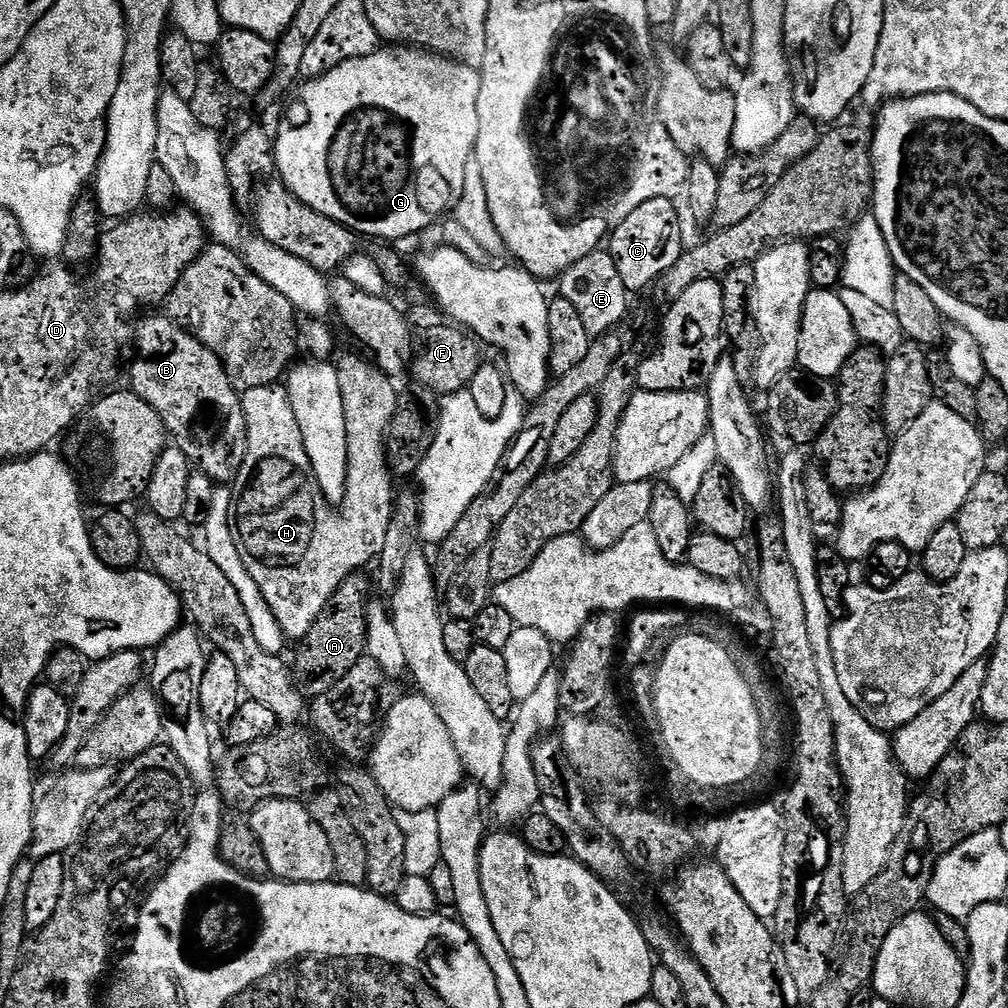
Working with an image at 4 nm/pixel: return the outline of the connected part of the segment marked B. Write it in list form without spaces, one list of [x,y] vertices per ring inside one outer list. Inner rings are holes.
[[[148,314],[145,315],[148,316],[145,320],[137,319],[135,321],[137,324],[136,329],[132,332],[132,344],[136,347],[136,353],[133,354],[132,365],[128,368],[128,376],[132,379],[132,384],[130,384],[131,391],[140,395],[150,406],[154,406],[154,410],[162,418],[165,429],[170,433],[175,447],[180,448],[182,454],[186,454],[186,458],[192,461],[193,465],[195,465],[199,471],[206,473],[210,479],[216,481],[217,485],[231,485],[246,462],[246,450],[248,449],[248,427],[246,426],[246,418],[244,417],[244,401],[241,393],[237,392],[236,387],[230,382],[230,378],[224,372],[224,367],[222,366],[220,359],[218,359],[215,354],[209,350],[199,338],[197,338],[197,336],[191,336],[185,328],[178,327],[167,315],[152,315],[156,314]]]

